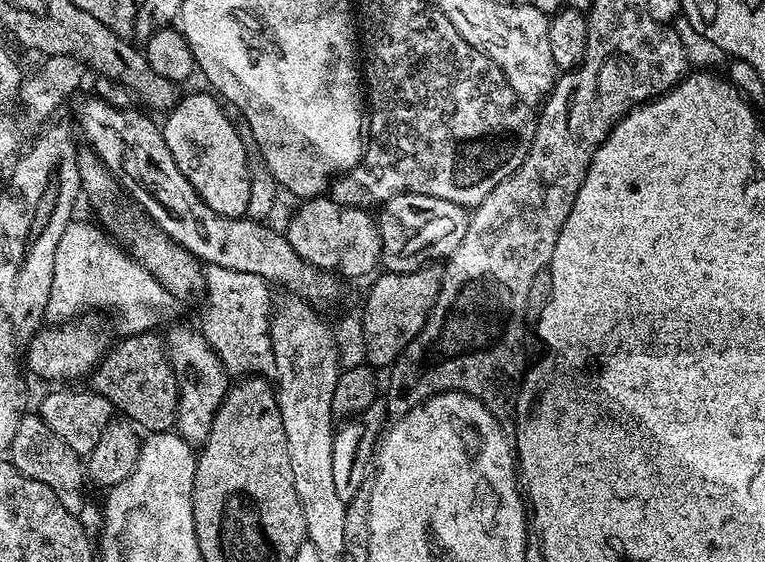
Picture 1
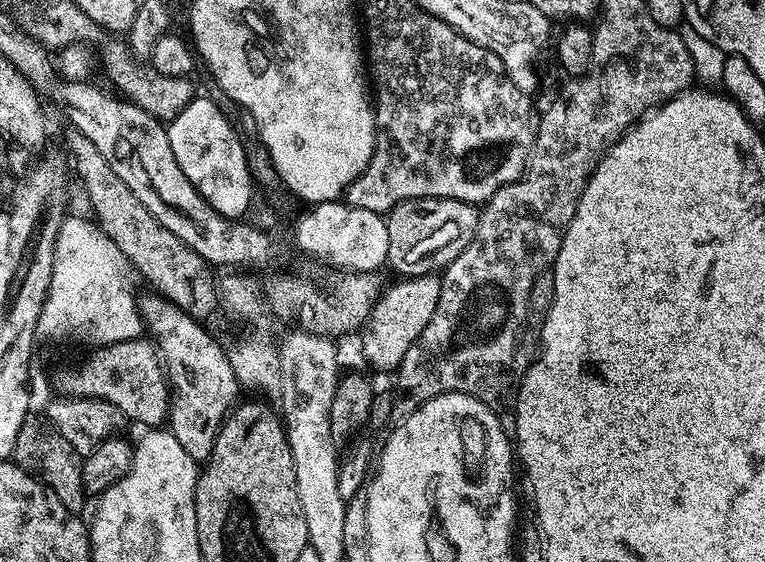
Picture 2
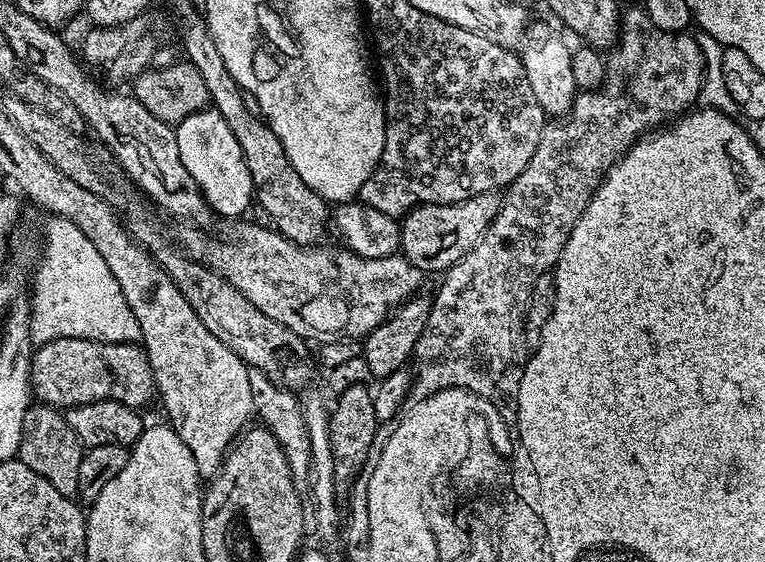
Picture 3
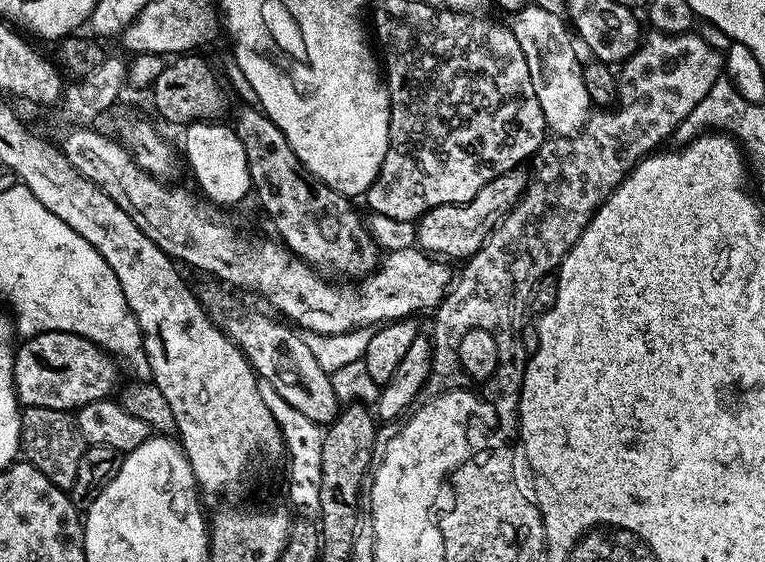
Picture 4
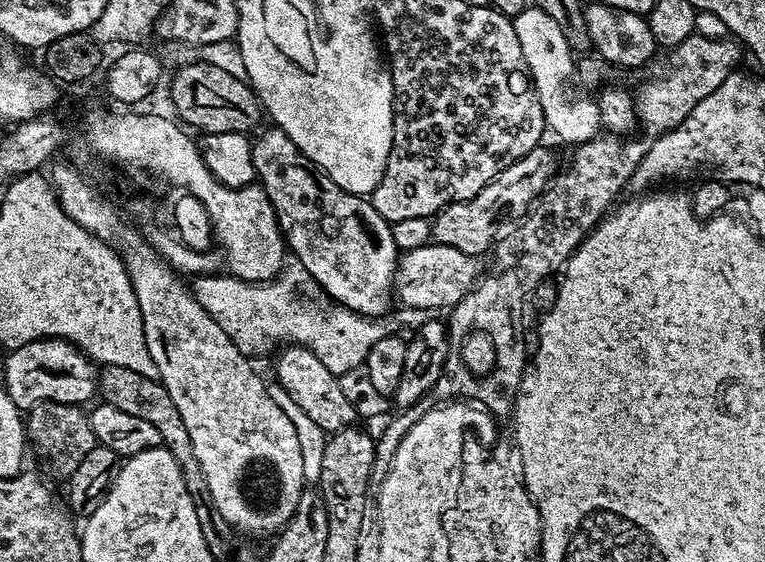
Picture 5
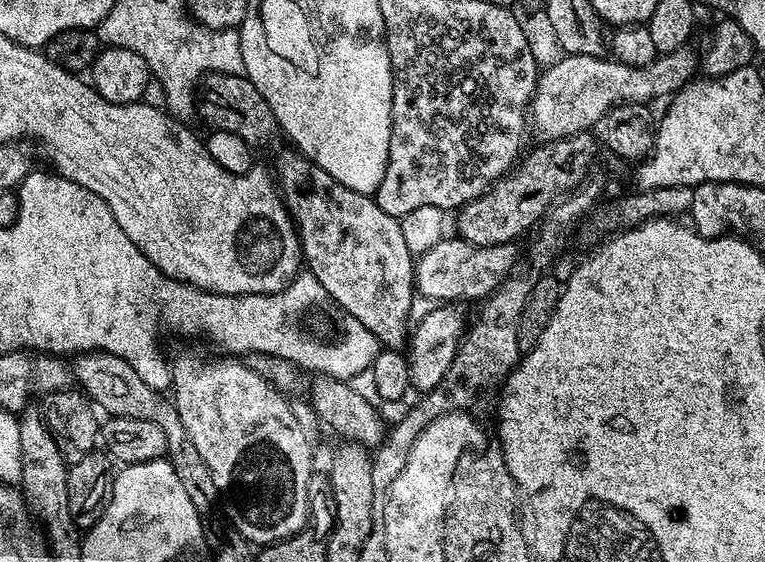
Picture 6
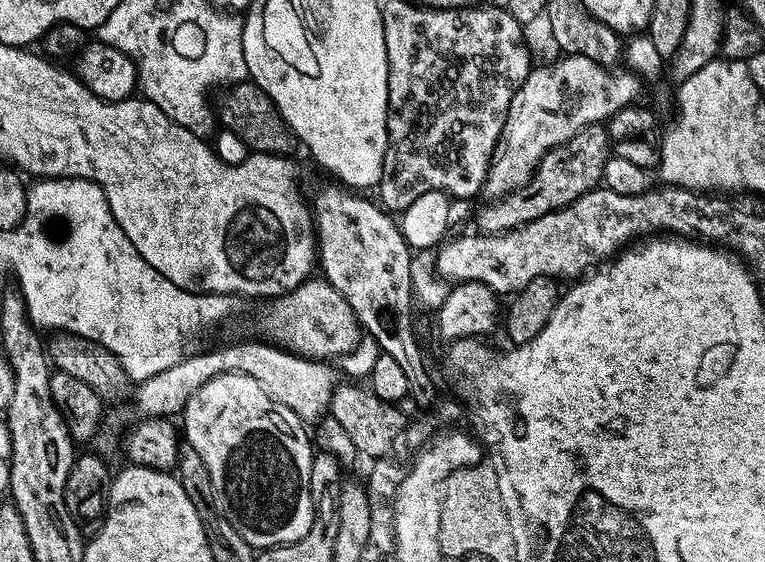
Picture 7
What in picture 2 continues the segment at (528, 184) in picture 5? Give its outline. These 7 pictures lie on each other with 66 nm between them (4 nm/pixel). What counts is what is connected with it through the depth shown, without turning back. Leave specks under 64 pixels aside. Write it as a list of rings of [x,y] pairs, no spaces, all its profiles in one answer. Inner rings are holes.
[[[431,196],[421,200],[404,200],[387,213],[390,246],[387,263],[401,277],[427,276],[448,267],[470,242],[480,221],[477,205],[461,200],[439,200]]]

